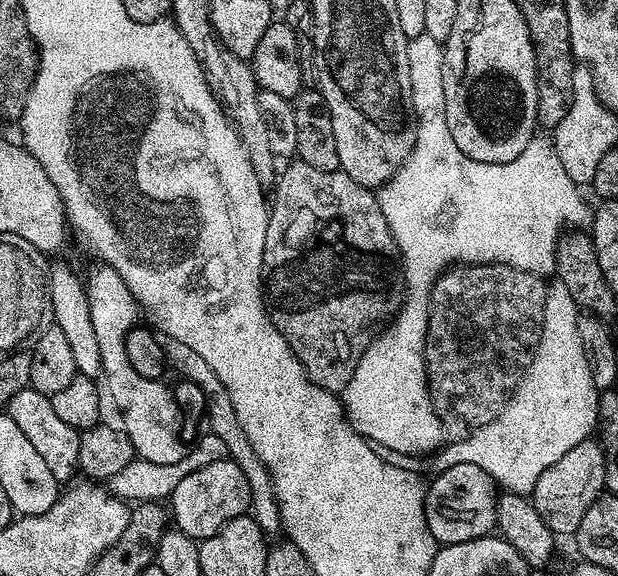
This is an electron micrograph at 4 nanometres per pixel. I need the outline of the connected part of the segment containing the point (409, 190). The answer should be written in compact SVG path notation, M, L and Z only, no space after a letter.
M419 34L408 41L407 55L411 73L409 98L413 103L413 118L417 123L414 127L415 148L402 168L377 194L381 212L385 212L385 220L399 249L405 293L399 313L367 345L349 384L341 392L341 401L348 422L358 434L384 451L392 450L392 454L389 454L390 461L423 476L426 475L426 464L411 454L427 454L443 442L443 422L435 415L436 403L427 385L425 351L429 345L432 320L431 289L441 275L456 264L516 266L530 274L554 275L559 226L566 222L586 223L589 206L587 210L582 196L575 191L578 190L576 183L571 181L565 168L561 168L561 160L550 139L545 140L542 136L531 139L525 150L509 162L477 161L465 156L454 143L445 122L441 43L433 40L433 36Z

